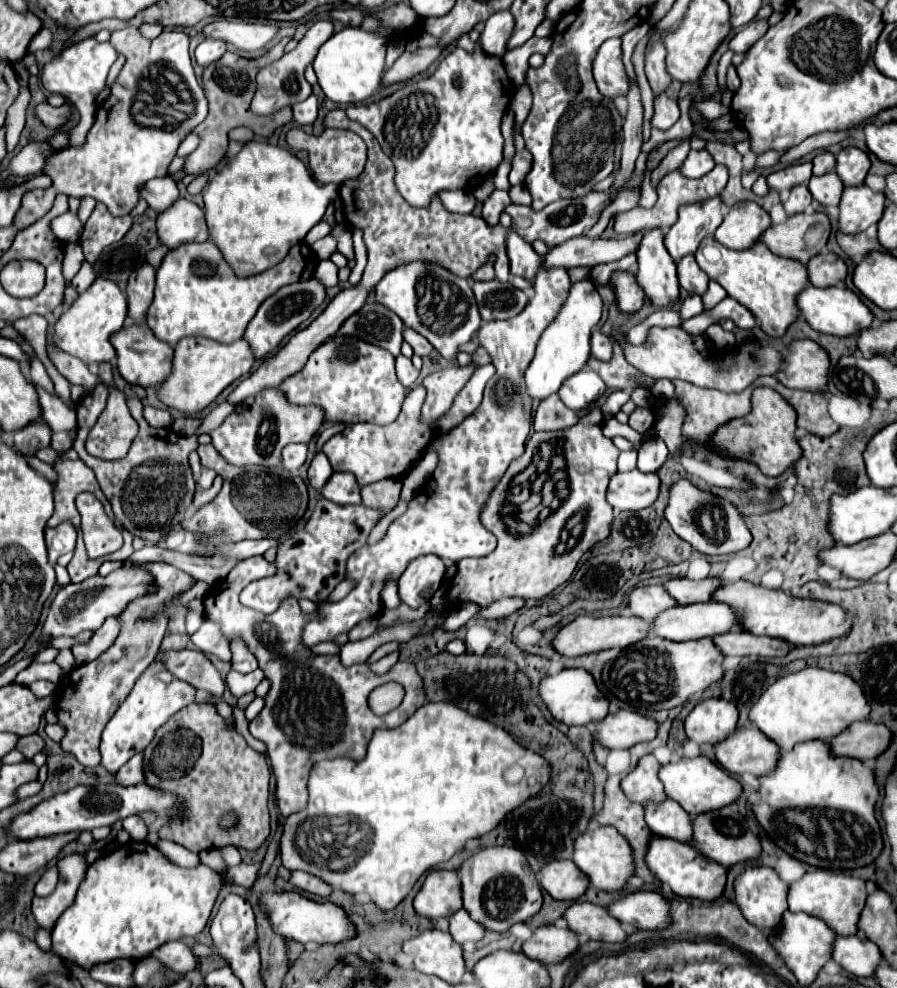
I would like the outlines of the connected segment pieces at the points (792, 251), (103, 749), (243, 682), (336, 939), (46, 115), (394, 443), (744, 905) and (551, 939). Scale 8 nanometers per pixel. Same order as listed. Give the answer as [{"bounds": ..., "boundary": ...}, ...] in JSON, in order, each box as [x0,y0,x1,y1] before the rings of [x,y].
[{"bounds":[762,211,832,265],"boundary":[[[806,211],[788,217],[786,223],[772,225],[762,235],[762,243],[766,243],[774,255],[796,259],[806,265],[826,247],[830,231],[832,227],[824,213]]]},{"bounds":[100,669,196,773],"boundary":[[[146,669],[140,675],[140,681],[136,681],[132,693],[128,699],[118,707],[114,713],[112,721],[106,725],[102,733],[102,743],[100,743],[100,755],[102,755],[102,765],[106,767],[108,773],[118,773],[118,769],[136,753],[140,753],[154,737],[154,731],[168,721],[178,709],[184,705],[194,703],[196,691],[188,683],[180,680],[173,680],[170,684],[162,683],[154,679],[154,669]]]},{"bounds":[226,669,264,697],"boundary":[[[256,669],[256,671],[252,671],[252,673],[248,673],[248,675],[238,673],[238,671],[230,671],[230,673],[226,675],[226,685],[228,685],[228,689],[232,691],[234,697],[242,697],[242,695],[254,691],[256,685],[258,685],[262,679],[264,679],[262,669]]]},{"bounds":[262,891,356,945],"boundary":[[[292,891],[292,893],[266,893],[262,897],[262,903],[270,915],[274,931],[284,935],[286,939],[300,941],[304,945],[308,945],[308,943],[324,945],[324,943],[342,943],[342,941],[350,941],[356,937],[356,927],[350,921],[350,917],[346,915],[346,911],[330,901],[316,903],[308,897]]]},{"bounds":[36,103,72,129],"boundary":[[[42,103],[36,107],[36,117],[50,129],[62,129],[72,117],[72,107],[68,103],[64,103],[62,107],[52,107],[48,103]]]},{"bounds":[322,385,436,487],"boundary":[[[418,385],[406,395],[400,417],[392,425],[386,425],[386,427],[376,427],[376,425],[368,425],[368,423],[346,425],[346,429],[342,433],[328,439],[322,447],[322,451],[330,459],[332,469],[354,473],[360,487],[380,481],[380,479],[396,479],[402,473],[406,475],[412,469],[412,465],[424,455],[426,447],[430,445],[432,437],[436,435],[434,425],[424,425],[418,419],[424,399],[426,399],[426,389],[424,389],[424,385]]]},{"bounds":[734,867,788,931],"boundary":[[[750,867],[746,869],[734,883],[736,891],[736,903],[742,911],[742,915],[764,931],[776,931],[782,921],[782,913],[788,909],[786,895],[788,895],[788,883],[784,883],[778,873],[770,867]]]},{"bounds":[522,925,578,965],"boundary":[[[542,925],[534,931],[532,939],[524,943],[522,951],[536,961],[542,961],[544,965],[562,963],[568,955],[576,953],[578,949],[578,937],[570,929],[562,929],[556,925]]]}]

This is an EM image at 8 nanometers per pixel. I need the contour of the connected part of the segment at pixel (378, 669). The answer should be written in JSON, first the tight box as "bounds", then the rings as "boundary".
{"bounds":[368,653,398,673],"boundary":[[[390,653],[386,655],[382,661],[376,661],[376,663],[370,663],[368,667],[374,671],[374,673],[388,673],[398,661],[398,653]]]}

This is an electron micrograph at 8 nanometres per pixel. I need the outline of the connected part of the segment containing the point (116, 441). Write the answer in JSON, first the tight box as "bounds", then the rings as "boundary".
{"bounds":[86,365,138,459],"boundary":[[[98,365],[98,377],[102,383],[110,385],[110,399],[106,411],[98,417],[98,423],[88,435],[86,449],[100,459],[120,459],[128,453],[130,443],[138,433],[138,423],[126,407],[124,393],[116,389],[112,381],[110,365]]]}

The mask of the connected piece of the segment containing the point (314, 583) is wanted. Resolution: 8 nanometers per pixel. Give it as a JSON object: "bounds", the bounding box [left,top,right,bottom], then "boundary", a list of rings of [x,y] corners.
{"bounds":[240,499,380,613],"boundary":[[[320,499],[314,515],[308,519],[306,527],[296,531],[288,541],[278,547],[276,567],[278,573],[274,577],[266,577],[250,583],[240,601],[264,613],[274,613],[284,597],[296,599],[312,599],[314,603],[326,601],[326,597],[334,591],[334,587],[346,579],[346,561],[348,557],[366,545],[368,533],[380,521],[380,511],[368,509],[364,505],[338,505],[328,499]]]}

